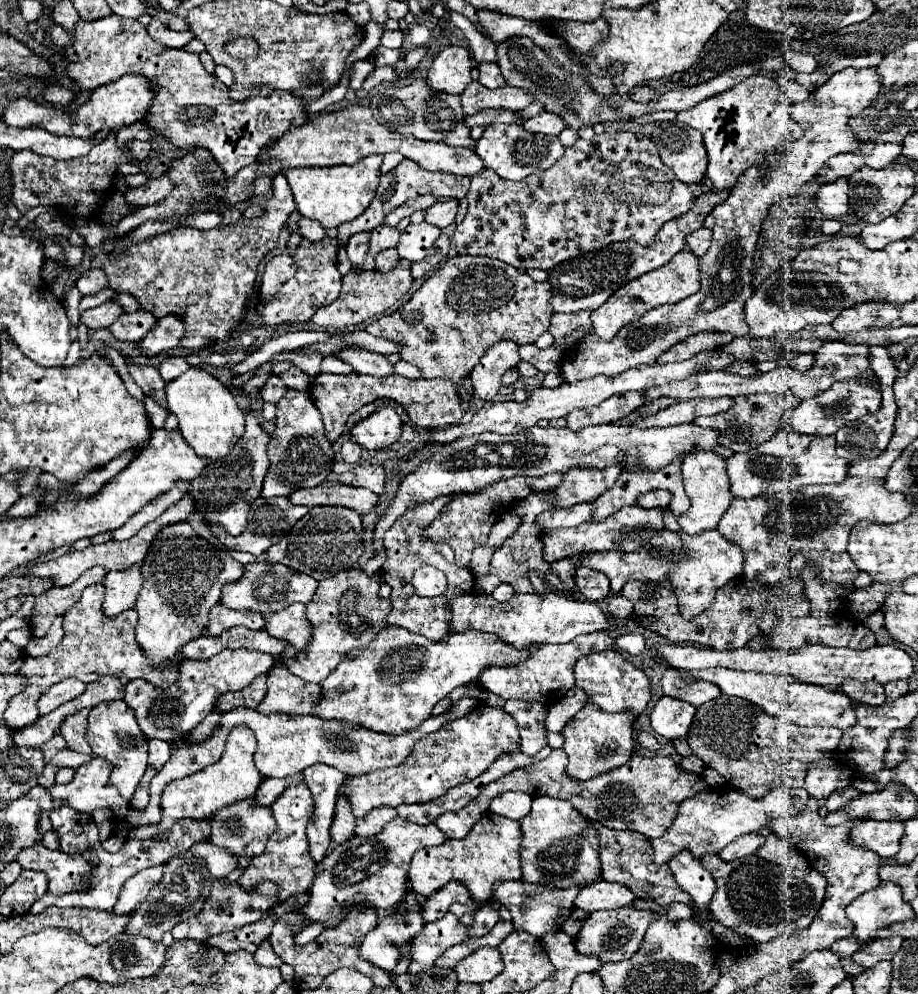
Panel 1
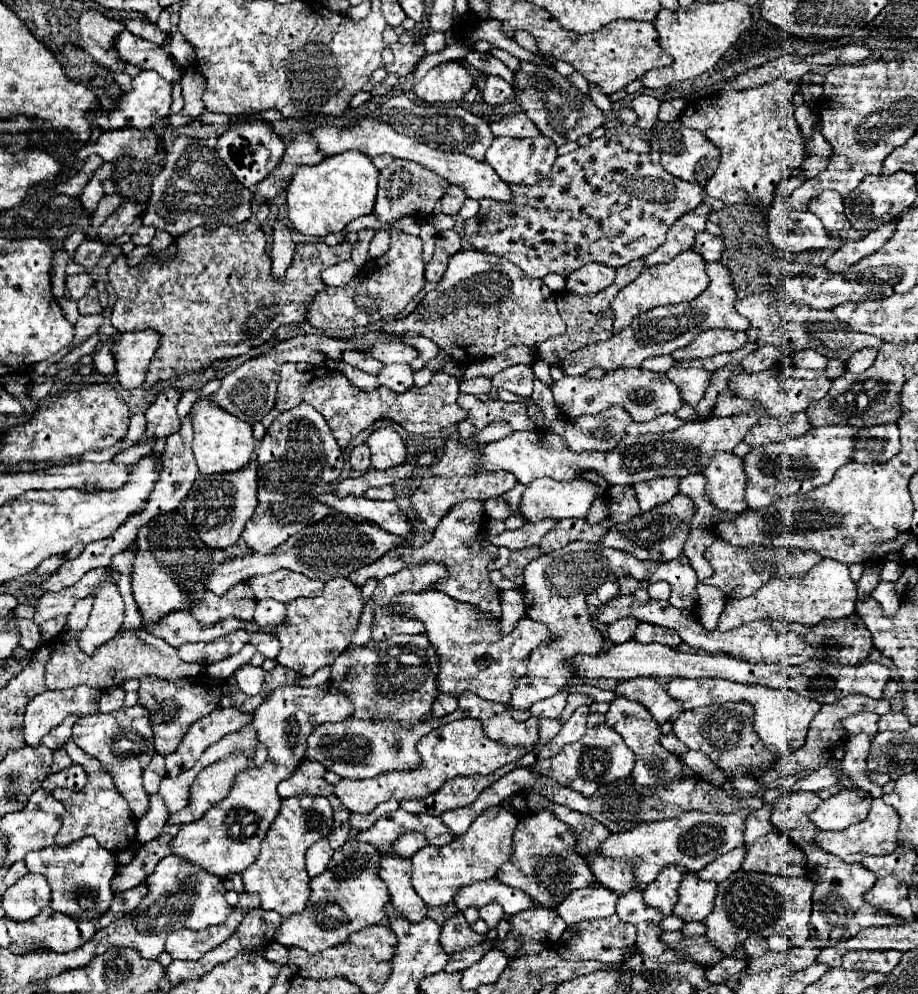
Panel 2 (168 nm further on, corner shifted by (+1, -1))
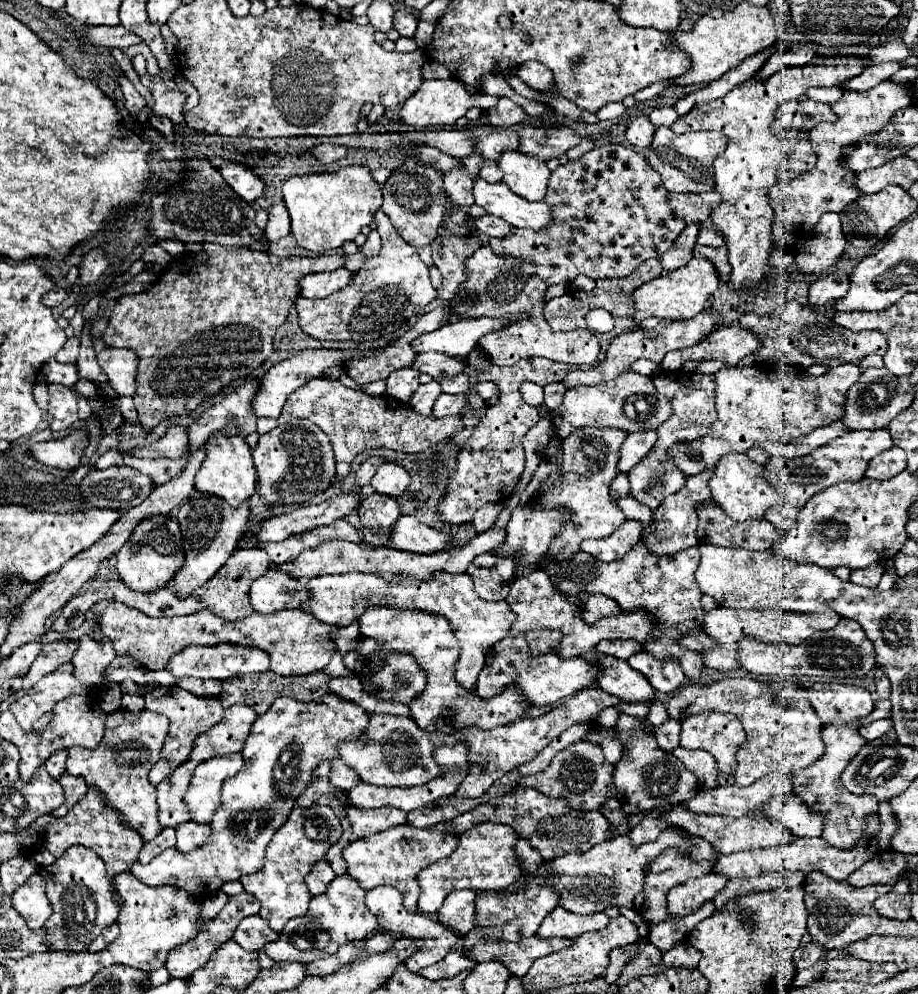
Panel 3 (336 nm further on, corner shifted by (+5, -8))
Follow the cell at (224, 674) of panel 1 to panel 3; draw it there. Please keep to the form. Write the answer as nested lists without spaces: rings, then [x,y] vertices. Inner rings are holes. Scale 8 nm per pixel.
[[[159,687],[151,693],[147,693],[145,709],[161,713],[169,719],[169,735],[165,741],[165,749],[161,751],[161,759],[157,761],[157,765],[153,765],[153,769],[149,773],[149,781],[153,785],[159,785],[169,773],[173,773],[181,763],[185,763],[195,745],[195,739],[219,723],[224,716],[224,709],[219,698],[197,697],[181,687]]]

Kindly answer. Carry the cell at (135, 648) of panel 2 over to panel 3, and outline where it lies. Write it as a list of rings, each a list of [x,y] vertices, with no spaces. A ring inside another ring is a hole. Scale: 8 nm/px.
[[[61,665],[43,677],[37,686],[32,687],[22,698],[10,705],[10,711],[21,727],[28,733],[33,731],[33,723],[43,714],[50,712],[53,705],[69,695],[87,695],[91,689],[85,689],[73,677],[73,665]]]

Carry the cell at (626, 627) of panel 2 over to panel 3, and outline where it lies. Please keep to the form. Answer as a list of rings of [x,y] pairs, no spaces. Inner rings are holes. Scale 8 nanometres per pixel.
[[[601,641],[597,645],[599,653],[613,655],[619,659],[629,659],[633,653],[639,653],[641,649],[643,649],[643,645],[639,641]]]

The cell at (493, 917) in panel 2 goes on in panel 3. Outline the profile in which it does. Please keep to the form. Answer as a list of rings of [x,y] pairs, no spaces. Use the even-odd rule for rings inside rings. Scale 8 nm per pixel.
[[[529,937],[523,943],[481,941],[481,945],[473,947],[471,951],[463,949],[463,953],[467,957],[475,959],[477,963],[481,963],[481,961],[499,961],[511,971],[511,975],[525,977],[529,967],[533,965],[533,961],[537,961],[539,957],[557,953],[561,949],[567,949],[569,945],[571,945],[571,941],[561,939],[561,937],[555,937],[551,941],[541,941],[537,937]]]

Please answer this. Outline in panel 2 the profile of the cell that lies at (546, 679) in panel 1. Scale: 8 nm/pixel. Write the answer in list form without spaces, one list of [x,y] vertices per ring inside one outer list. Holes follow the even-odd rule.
[[[571,542],[565,548],[553,550],[549,554],[541,554],[539,558],[531,560],[525,570],[525,610],[531,618],[543,622],[557,634],[549,646],[539,646],[533,650],[529,658],[529,670],[523,678],[517,680],[513,692],[511,692],[511,702],[513,708],[519,712],[527,712],[531,704],[543,698],[551,698],[557,694],[569,680],[575,678],[575,668],[571,666],[571,660],[581,654],[597,656],[601,654],[601,632],[593,626],[591,616],[587,612],[585,596],[593,592],[601,582],[615,580],[621,574],[629,574],[637,580],[647,580],[647,582],[657,582],[665,580],[671,584],[671,598],[669,602],[675,608],[697,608],[697,576],[695,570],[691,568],[689,560],[685,554],[681,554],[675,560],[669,562],[653,562],[653,560],[637,560],[627,552],[613,550],[613,548],[603,548],[597,544],[589,542]]]

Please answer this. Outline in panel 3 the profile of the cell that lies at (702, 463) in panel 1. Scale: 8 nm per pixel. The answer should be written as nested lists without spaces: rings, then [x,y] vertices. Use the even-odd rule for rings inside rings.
[[[727,453],[719,459],[713,477],[709,481],[713,501],[721,505],[721,509],[735,521],[747,519],[765,519],[765,511],[773,505],[781,505],[785,497],[765,479],[765,467],[751,461],[747,455]]]

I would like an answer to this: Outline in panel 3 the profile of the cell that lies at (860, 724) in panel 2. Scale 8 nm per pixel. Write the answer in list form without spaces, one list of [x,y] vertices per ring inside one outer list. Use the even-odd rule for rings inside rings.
[[[881,719],[881,721],[873,721],[873,723],[867,725],[867,727],[861,727],[861,729],[859,729],[859,735],[861,735],[865,741],[873,741],[873,739],[883,737],[891,727],[893,727],[893,723],[891,723],[889,719]]]

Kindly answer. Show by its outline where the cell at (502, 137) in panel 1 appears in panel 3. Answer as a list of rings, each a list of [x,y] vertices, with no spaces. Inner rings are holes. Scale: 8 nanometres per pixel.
[[[505,151],[497,165],[505,173],[503,183],[507,183],[513,193],[527,201],[545,199],[551,171],[543,161],[525,157],[519,151]]]

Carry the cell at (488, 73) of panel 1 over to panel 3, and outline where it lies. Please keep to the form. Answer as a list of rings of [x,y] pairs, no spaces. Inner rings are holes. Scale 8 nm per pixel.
[[[501,97],[499,103],[487,111],[487,117],[489,117],[489,123],[493,127],[511,127],[511,125],[517,125],[517,123],[523,123],[525,121],[525,111],[521,105],[513,103],[511,99],[505,99]]]

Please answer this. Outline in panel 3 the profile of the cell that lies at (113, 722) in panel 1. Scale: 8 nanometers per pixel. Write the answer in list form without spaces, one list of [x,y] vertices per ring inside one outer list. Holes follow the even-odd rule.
[[[117,709],[107,715],[107,731],[105,741],[97,749],[69,749],[67,757],[67,773],[79,775],[85,779],[87,787],[95,787],[105,793],[105,805],[119,813],[121,821],[127,827],[137,831],[143,841],[151,841],[157,833],[161,833],[159,817],[157,817],[157,793],[149,783],[149,771],[157,763],[159,753],[163,749],[165,737],[169,729],[169,719],[159,713],[151,713],[147,709],[139,713],[131,713],[125,709]]]

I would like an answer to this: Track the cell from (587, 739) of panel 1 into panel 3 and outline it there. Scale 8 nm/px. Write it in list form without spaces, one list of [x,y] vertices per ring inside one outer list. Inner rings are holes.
[[[577,741],[563,751],[559,751],[551,765],[533,777],[525,777],[521,781],[525,787],[533,787],[539,793],[555,799],[563,799],[571,809],[577,811],[593,811],[599,809],[609,797],[615,797],[617,789],[613,785],[613,767],[605,761],[603,751],[599,745],[593,745],[589,741]]]

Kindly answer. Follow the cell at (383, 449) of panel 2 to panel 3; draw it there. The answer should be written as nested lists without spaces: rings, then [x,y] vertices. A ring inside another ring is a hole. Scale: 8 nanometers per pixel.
[[[383,463],[377,469],[375,477],[371,479],[371,485],[377,493],[397,499],[405,493],[405,489],[409,487],[409,481],[411,481],[411,477],[405,471],[405,467],[395,465],[395,463]]]

